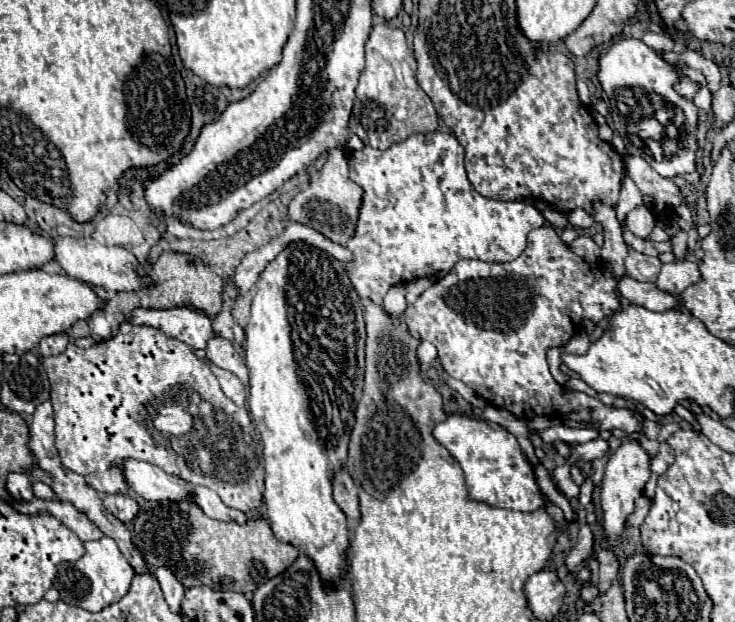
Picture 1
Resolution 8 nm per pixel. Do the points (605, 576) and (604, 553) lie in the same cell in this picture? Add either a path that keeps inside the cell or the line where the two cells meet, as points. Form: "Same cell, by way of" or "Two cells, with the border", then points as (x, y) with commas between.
Same cell, by way of (613, 568)

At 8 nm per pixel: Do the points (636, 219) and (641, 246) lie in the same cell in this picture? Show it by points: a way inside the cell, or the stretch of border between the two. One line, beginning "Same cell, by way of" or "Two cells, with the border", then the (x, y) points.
Two cells, with the border (624, 223), (626, 224), (626, 227), (635, 236), (637, 236), (637, 238), (643, 240), (649, 239)

